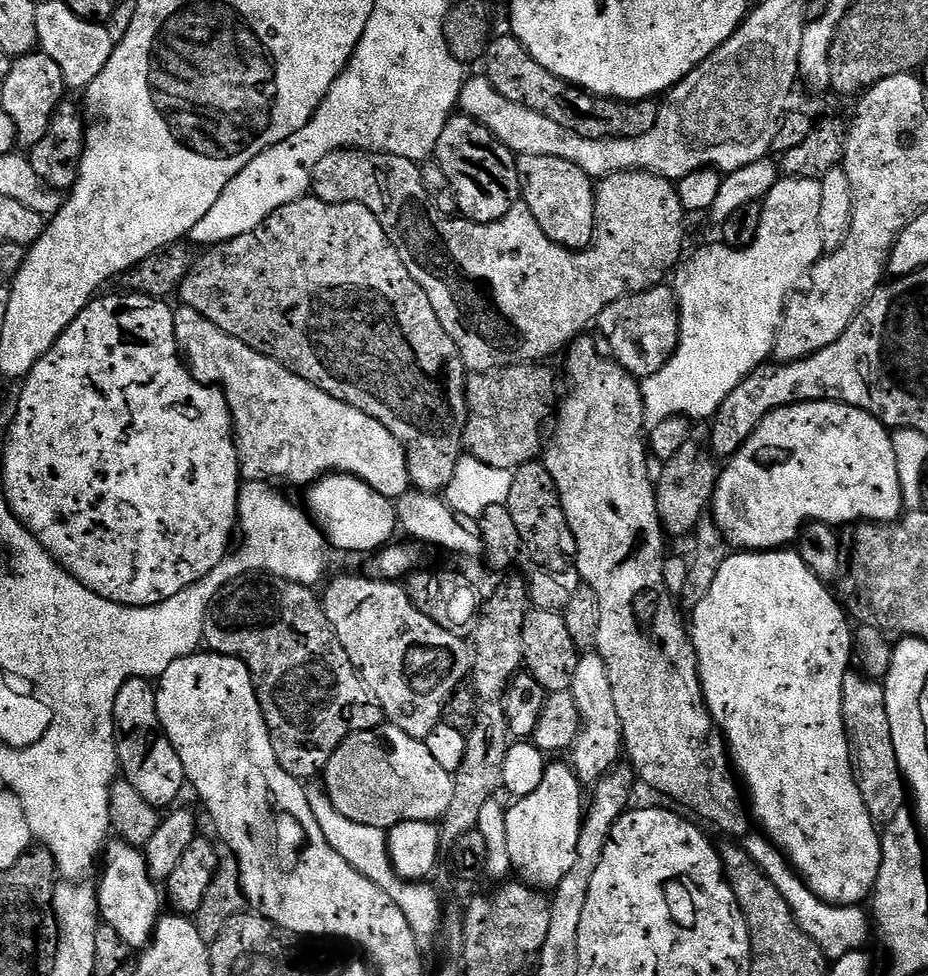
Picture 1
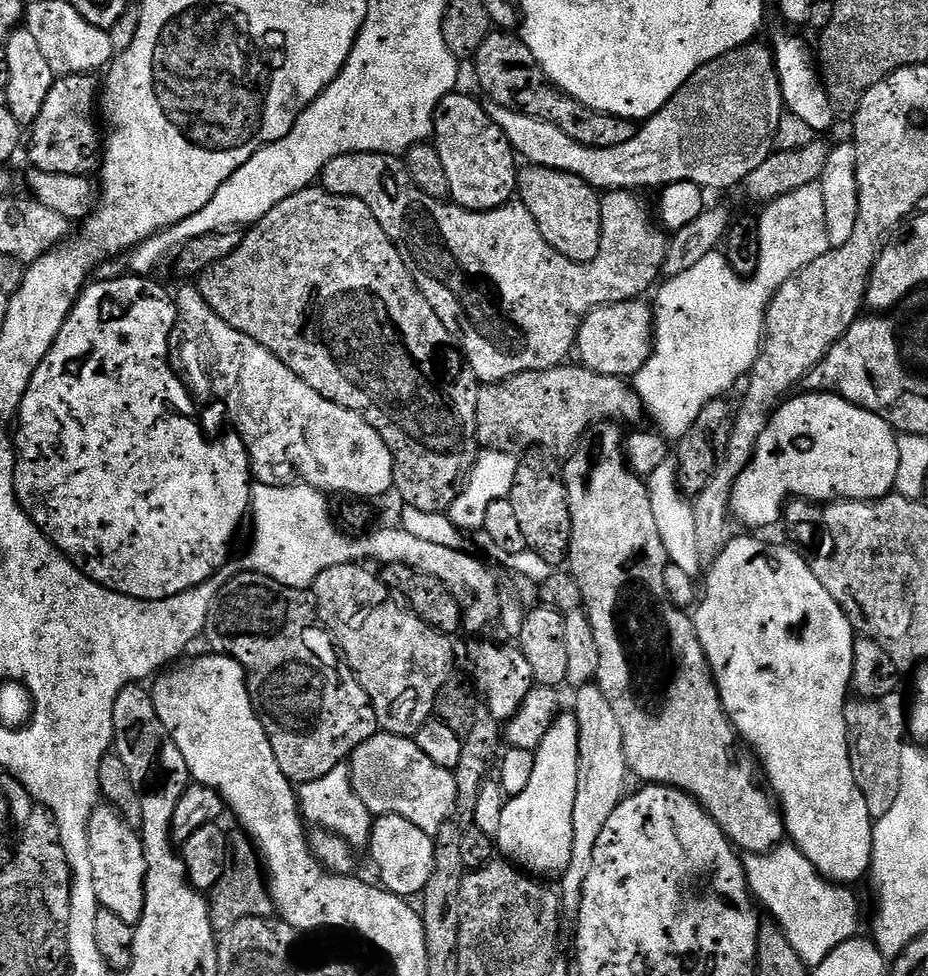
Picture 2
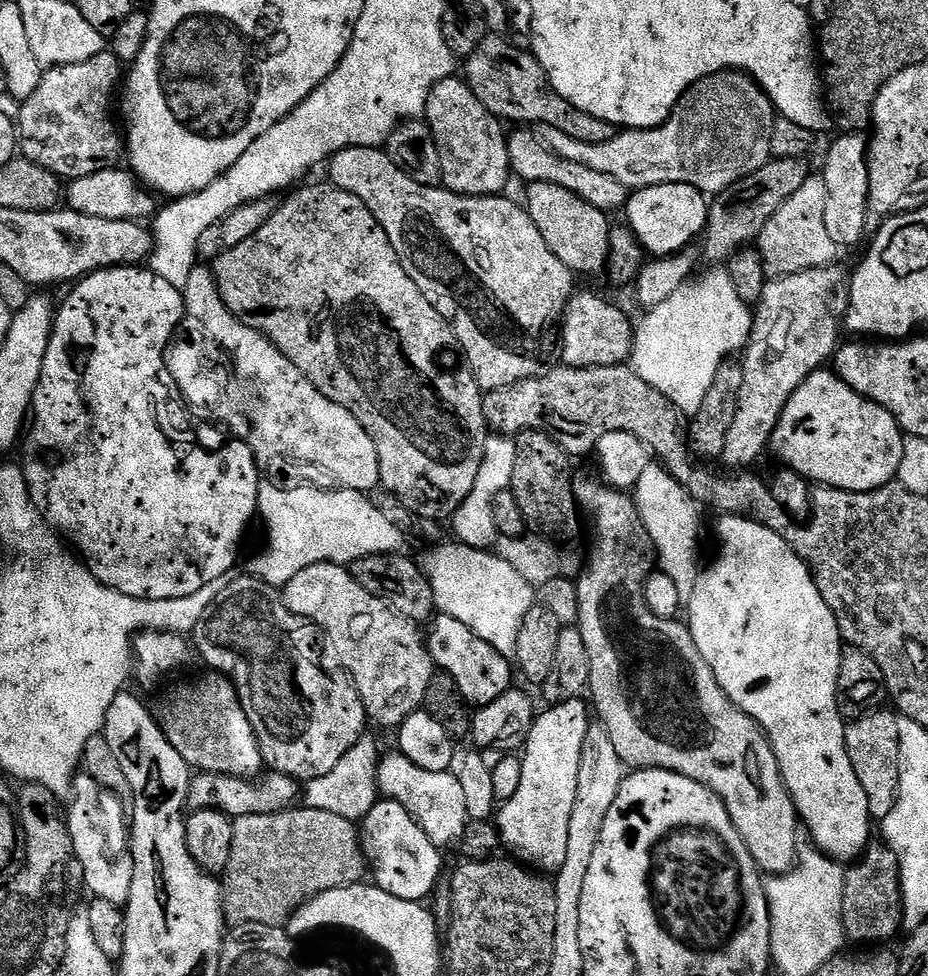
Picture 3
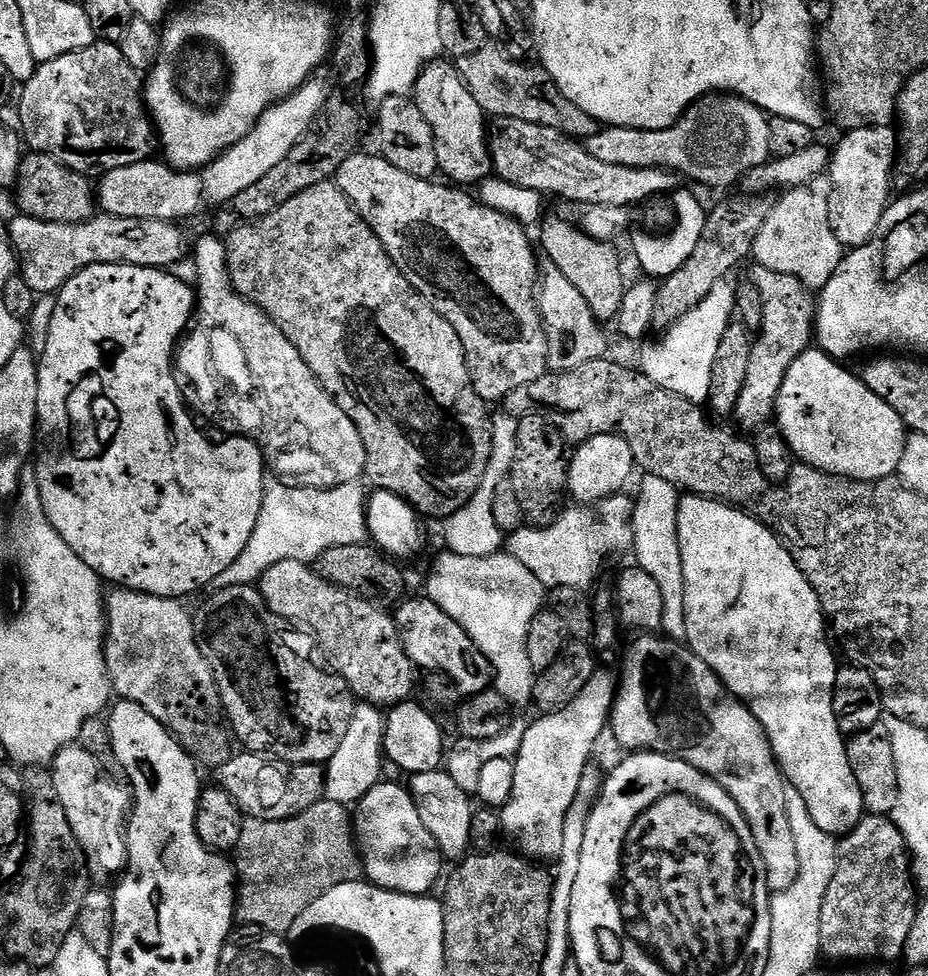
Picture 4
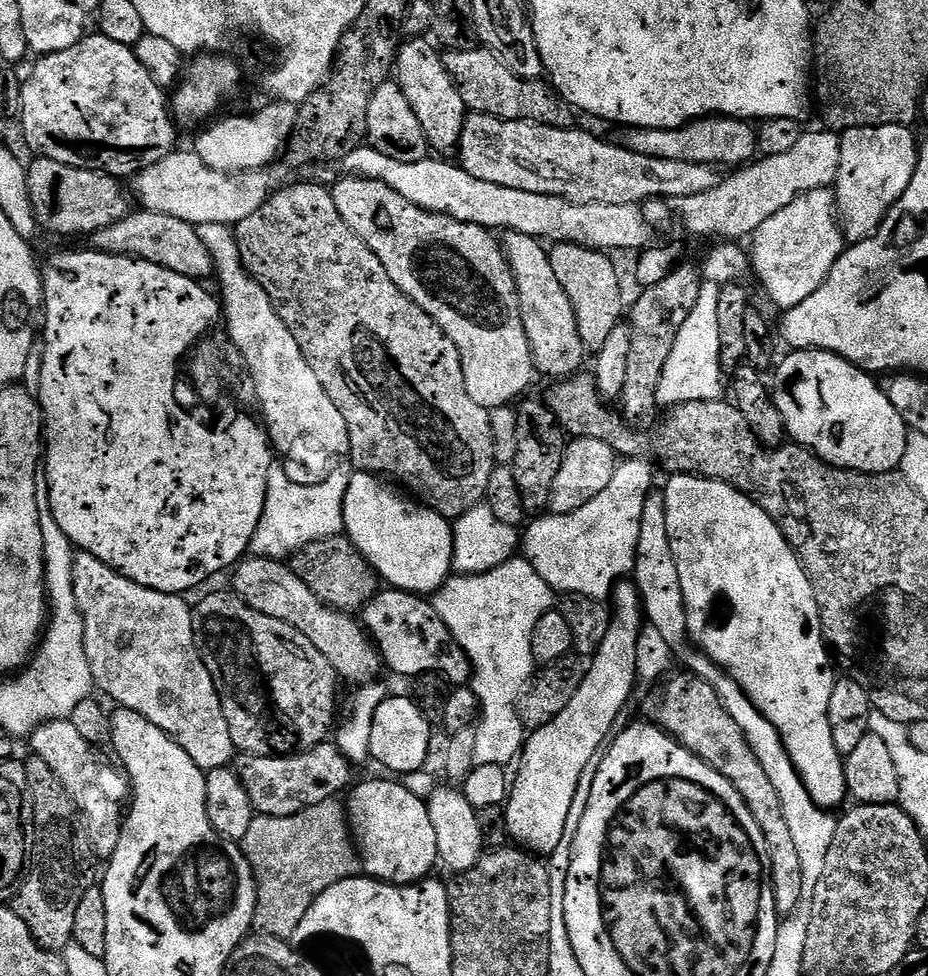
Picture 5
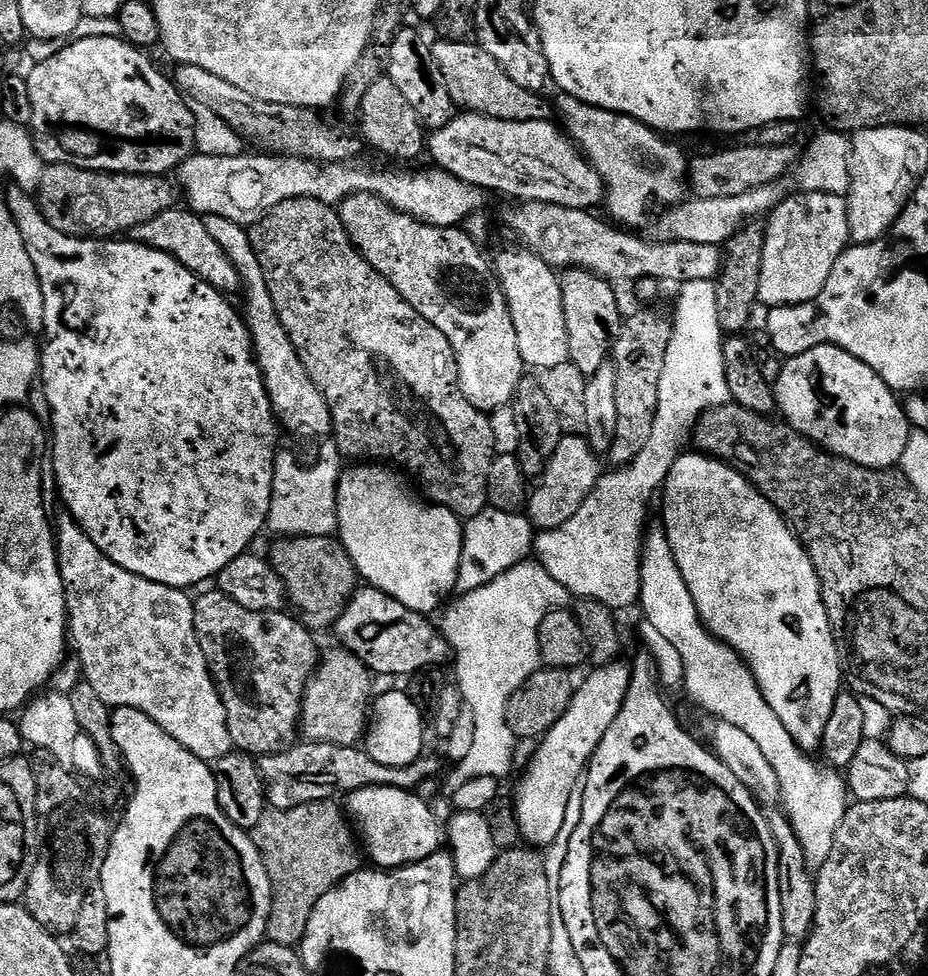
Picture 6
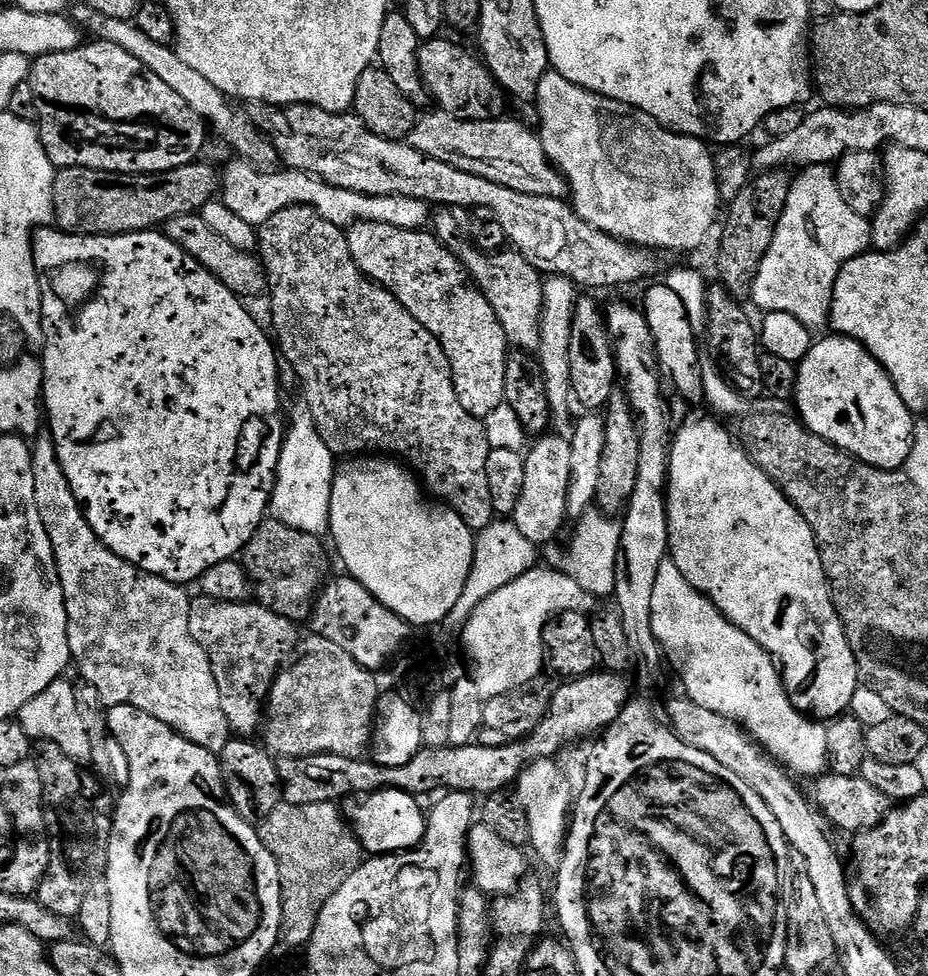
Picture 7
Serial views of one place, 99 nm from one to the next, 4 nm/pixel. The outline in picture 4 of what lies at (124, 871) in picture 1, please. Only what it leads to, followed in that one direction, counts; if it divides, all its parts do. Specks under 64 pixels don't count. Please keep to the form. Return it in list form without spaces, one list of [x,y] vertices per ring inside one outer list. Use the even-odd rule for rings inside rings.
[[[69,746],[60,750],[50,765],[50,771],[54,778],[54,790],[58,790],[58,802],[62,802],[62,806],[66,810],[66,818],[70,818],[74,838],[78,838],[78,842],[82,846],[91,879],[96,882],[108,882],[104,880],[110,879],[111,876],[119,877],[128,866],[126,820],[125,817],[116,816],[115,806],[108,804],[108,788],[100,781],[102,769],[99,762],[86,749]]]

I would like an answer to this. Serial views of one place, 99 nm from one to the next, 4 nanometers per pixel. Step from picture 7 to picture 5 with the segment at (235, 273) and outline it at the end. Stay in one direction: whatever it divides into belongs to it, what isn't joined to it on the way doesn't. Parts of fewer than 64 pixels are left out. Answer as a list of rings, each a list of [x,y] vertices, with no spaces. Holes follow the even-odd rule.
[[[129,211],[128,216],[114,222],[114,226],[106,226],[106,230],[98,230],[93,234],[90,244],[97,252],[134,256],[138,260],[154,262],[166,270],[174,270],[174,274],[182,274],[197,282],[211,281],[214,276],[214,262],[210,258],[210,250],[206,250],[202,238],[198,238],[196,225],[182,222],[182,218],[173,218],[171,214]]]

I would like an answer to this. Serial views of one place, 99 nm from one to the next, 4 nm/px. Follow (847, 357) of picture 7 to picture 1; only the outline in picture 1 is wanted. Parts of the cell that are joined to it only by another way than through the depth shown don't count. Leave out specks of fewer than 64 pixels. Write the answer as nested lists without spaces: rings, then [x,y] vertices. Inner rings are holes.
[[[812,400],[808,404],[792,404],[788,408],[774,409],[770,414],[766,414],[766,418],[762,418],[762,422],[752,431],[748,441],[725,464],[728,465],[723,465],[720,476],[716,480],[716,493],[712,496],[710,512],[729,545],[736,550],[763,552],[783,549],[791,545],[788,544],[791,540],[793,543],[799,537],[804,525],[813,522],[833,526],[841,526],[840,524],[856,526],[861,522],[890,524],[894,520],[899,520],[906,508],[902,482],[898,482],[898,461],[894,459],[892,432],[885,428],[881,420],[875,420],[870,413],[835,400]]]

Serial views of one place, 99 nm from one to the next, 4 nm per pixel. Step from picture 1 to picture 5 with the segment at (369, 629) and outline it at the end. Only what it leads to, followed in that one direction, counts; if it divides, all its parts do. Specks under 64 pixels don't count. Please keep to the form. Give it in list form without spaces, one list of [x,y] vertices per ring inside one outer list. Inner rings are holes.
[[[249,555],[235,565],[231,573],[231,587],[251,608],[258,610],[258,614],[270,614],[270,618],[278,618],[278,622],[286,622],[294,626],[294,630],[306,634],[306,638],[318,646],[326,662],[334,666],[341,681],[349,680],[355,686],[373,683],[379,677],[376,675],[381,668],[380,652],[363,623],[355,615],[339,612],[337,608],[323,604],[318,594],[314,594],[314,590],[310,590],[310,586],[298,578],[295,567],[288,565],[287,568],[286,565],[284,560]]]

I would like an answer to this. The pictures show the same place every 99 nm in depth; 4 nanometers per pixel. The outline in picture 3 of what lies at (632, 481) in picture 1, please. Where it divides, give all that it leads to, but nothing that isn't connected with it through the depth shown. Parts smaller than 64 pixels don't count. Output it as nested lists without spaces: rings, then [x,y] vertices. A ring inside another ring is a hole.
[[[577,479],[574,484],[577,505],[587,515],[588,512],[592,515],[592,524],[596,527],[596,541],[592,544],[592,553],[589,554],[588,560],[586,556],[586,563],[575,581],[578,598],[578,627],[582,634],[582,642],[586,642],[586,654],[590,654],[590,678],[588,679],[587,691],[590,696],[592,692],[591,707],[594,709],[595,715],[596,712],[600,715],[597,716],[599,723],[603,724],[610,734],[610,742],[614,742],[614,750],[618,750],[618,758],[622,758],[625,766],[632,770],[642,768],[670,770],[674,774],[694,778],[694,782],[706,786],[726,806],[726,814],[730,814],[730,822],[734,822],[734,830],[738,830],[738,834],[742,834],[742,842],[746,842],[746,850],[750,850],[750,854],[759,866],[761,873],[768,876],[786,874],[796,864],[796,851],[802,842],[802,825],[799,816],[796,815],[794,802],[784,785],[784,779],[778,766],[778,758],[770,746],[768,736],[756,725],[756,719],[753,716],[747,716],[728,697],[726,690],[722,690],[718,678],[714,678],[714,670],[710,670],[710,666],[706,666],[706,658],[702,658],[702,654],[698,654],[698,646],[694,646],[694,638],[690,634],[687,623],[676,618],[662,618],[658,614],[654,614],[654,610],[650,610],[650,606],[644,601],[644,583],[648,577],[650,565],[648,565],[647,558],[644,557],[643,550],[636,545],[636,535],[641,535],[642,532],[640,510],[636,507],[635,499],[627,491],[607,487],[599,479],[596,480]]]

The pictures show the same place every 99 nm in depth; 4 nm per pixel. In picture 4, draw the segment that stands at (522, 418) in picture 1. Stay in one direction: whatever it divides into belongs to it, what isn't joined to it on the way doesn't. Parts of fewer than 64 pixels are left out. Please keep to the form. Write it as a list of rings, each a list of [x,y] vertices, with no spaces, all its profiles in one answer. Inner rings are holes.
[[[611,358],[586,362],[569,372],[552,372],[543,376],[534,385],[534,392],[540,400],[548,396],[550,403],[560,404],[558,427],[560,435],[569,445],[585,444],[595,436],[623,436],[632,451],[635,467],[645,468],[645,473],[658,478],[666,478],[666,482],[670,482],[677,490],[703,496],[706,500],[722,500],[733,506],[752,506],[748,504],[767,498],[770,485],[758,466],[751,439],[745,438],[735,427],[719,428],[711,424],[716,422],[710,419],[709,413],[701,405],[670,390],[662,390],[662,386],[650,382],[643,372],[632,368],[623,368]]]

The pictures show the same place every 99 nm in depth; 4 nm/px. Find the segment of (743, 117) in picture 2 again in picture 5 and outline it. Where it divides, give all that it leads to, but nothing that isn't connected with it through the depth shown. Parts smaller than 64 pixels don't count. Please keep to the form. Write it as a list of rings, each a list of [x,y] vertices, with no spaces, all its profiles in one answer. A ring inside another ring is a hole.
[[[706,116],[702,120],[693,120],[682,128],[658,130],[657,128],[634,128],[627,133],[627,147],[644,156],[653,156],[663,160],[678,162],[702,162],[713,166],[743,166],[757,155],[757,129],[747,120],[736,120],[732,116]]]

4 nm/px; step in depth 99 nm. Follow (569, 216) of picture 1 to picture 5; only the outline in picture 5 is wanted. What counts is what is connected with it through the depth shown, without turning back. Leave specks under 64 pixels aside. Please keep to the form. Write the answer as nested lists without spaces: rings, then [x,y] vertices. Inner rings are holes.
[[[559,242],[551,245],[548,257],[562,290],[566,290],[566,298],[570,298],[570,306],[574,306],[584,347],[589,353],[596,354],[605,346],[606,338],[622,324],[620,315],[624,316],[626,312],[614,262],[603,252],[596,252],[592,248],[583,248],[577,244]]]

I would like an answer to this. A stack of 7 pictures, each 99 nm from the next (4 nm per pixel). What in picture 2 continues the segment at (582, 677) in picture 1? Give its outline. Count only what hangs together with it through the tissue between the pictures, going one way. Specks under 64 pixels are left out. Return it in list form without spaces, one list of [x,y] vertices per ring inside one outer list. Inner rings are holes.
[[[591,683],[585,684],[575,695],[574,715],[578,722],[578,790],[574,794],[574,846],[570,854],[570,866],[562,874],[562,881],[564,880],[562,908],[565,913],[572,912],[571,914],[580,911],[580,895],[586,877],[590,875],[590,866],[594,862],[594,846],[598,846],[598,838],[607,820],[610,819],[610,814],[614,814],[614,810],[624,799],[626,795],[624,783],[630,780],[626,750],[622,746],[622,730],[618,727],[618,718],[615,717],[610,702],[606,702],[606,694],[602,694],[602,690],[596,687],[595,683]]]

